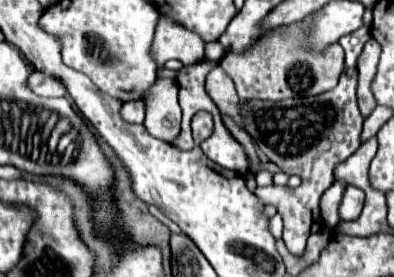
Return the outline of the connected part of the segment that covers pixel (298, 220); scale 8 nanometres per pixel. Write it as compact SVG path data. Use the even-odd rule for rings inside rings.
M361 28L359 32L347 34L339 40L339 44L345 50L345 70L341 74L339 84L329 92L323 92L319 96L307 96L307 98L287 98L287 100L281 100L281 102L271 102L271 100L239 102L239 114L243 118L243 126L253 136L255 144L285 174L295 174L295 176L301 178L301 186L295 189L288 186L270 185L257 187L254 192L265 204L275 204L277 210L281 212L283 222L285 222L283 240L287 244L287 250L297 258L305 256L307 238L323 228L323 220L321 220L321 212L319 212L319 198L331 186L331 182L335 182L335 174L333 174L335 166L345 162L361 146L361 126L363 126L365 118L361 116L361 112L357 108L357 102L355 102L355 80L357 80L357 58L359 58L367 40L369 40L369 28Z

